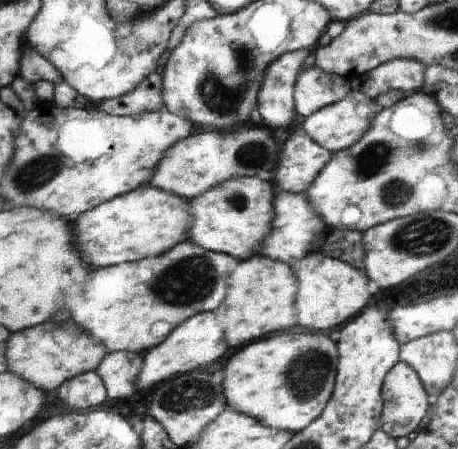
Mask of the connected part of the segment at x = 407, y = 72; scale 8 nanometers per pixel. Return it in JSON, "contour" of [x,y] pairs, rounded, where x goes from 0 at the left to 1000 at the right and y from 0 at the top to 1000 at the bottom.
{"contour":[[[862,129],[793,165],[790,203],[812,220],[847,209],[852,200],[917,203],[926,187],[926,156],[930,145],[924,138]]]}

